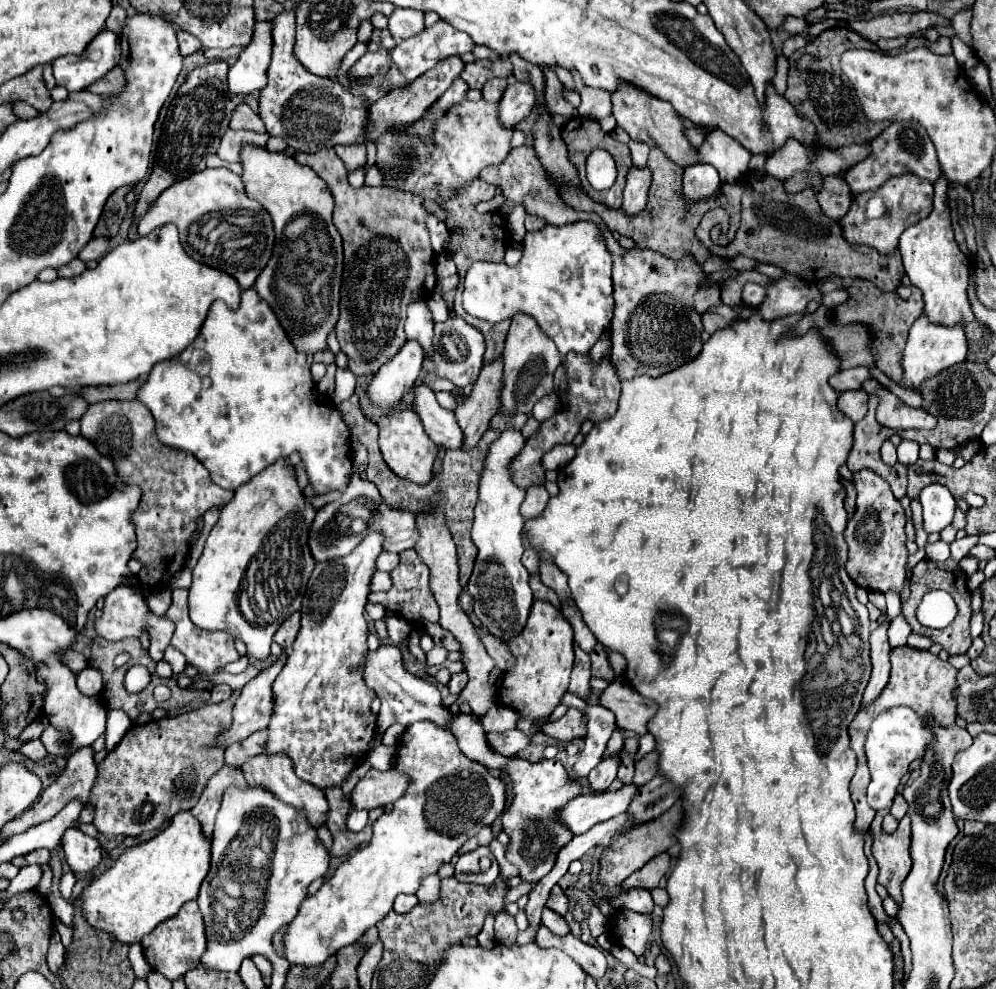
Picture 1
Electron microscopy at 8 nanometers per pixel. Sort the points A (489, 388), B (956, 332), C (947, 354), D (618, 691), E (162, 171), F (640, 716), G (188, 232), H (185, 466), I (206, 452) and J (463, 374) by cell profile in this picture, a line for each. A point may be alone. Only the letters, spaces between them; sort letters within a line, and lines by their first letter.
A
B C
D F
E
G
H
I
J

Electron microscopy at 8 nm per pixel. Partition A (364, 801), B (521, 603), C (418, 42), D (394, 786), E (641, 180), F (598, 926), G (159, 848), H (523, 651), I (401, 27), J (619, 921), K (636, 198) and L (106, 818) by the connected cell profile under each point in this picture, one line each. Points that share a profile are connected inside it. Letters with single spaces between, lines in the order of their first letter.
A D
B
C
E K
F
G
H
I
J
L

